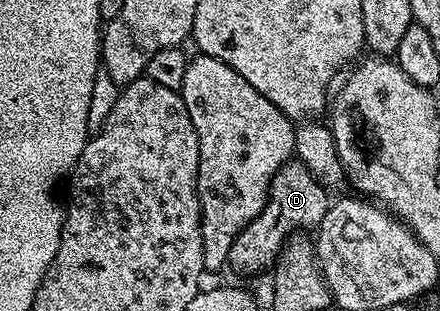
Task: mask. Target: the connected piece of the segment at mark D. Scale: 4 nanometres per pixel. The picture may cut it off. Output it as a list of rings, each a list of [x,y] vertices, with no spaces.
[[[295,158],[289,160],[280,167],[278,174],[274,174],[268,191],[268,201],[258,214],[258,218],[251,220],[238,234],[238,238],[234,238],[228,251],[227,267],[233,268],[236,272],[260,272],[263,268],[271,269],[289,236],[320,227],[322,218],[326,218],[328,213],[328,192],[329,189],[320,184],[318,178],[314,178],[314,174],[310,174],[310,170],[306,170],[304,164]]]

